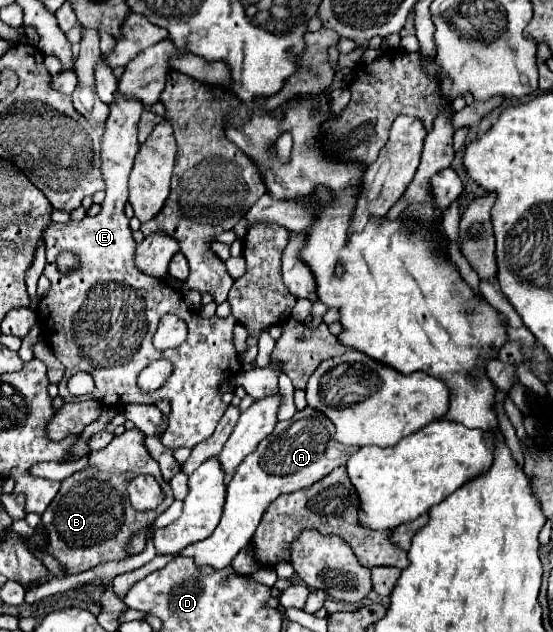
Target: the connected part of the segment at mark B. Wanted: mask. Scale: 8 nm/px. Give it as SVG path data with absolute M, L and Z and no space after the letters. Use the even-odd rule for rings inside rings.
M138 428L126 430L124 434L114 436L106 448L90 452L88 464L62 480L58 494L42 514L42 528L48 534L48 545L41 551L56 556L66 568L66 574L80 574L106 560L122 560L126 558L124 548L130 536L154 522L172 502L170 484L164 482L158 462L148 454L144 434ZM142 474L156 478L162 486L164 500L154 510L138 512L126 498L126 482Z

